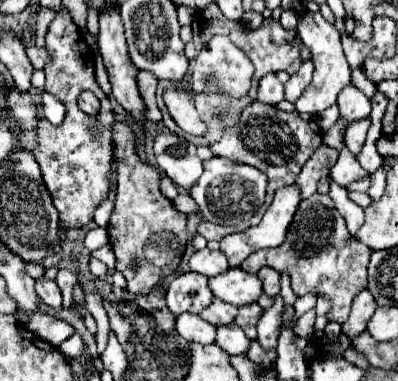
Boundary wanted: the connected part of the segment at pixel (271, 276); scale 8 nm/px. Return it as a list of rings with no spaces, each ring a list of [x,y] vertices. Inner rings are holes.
[[[262,268],[258,272],[258,278],[262,278],[262,286],[264,286],[264,294],[268,296],[276,296],[280,292],[280,274],[274,268]]]

